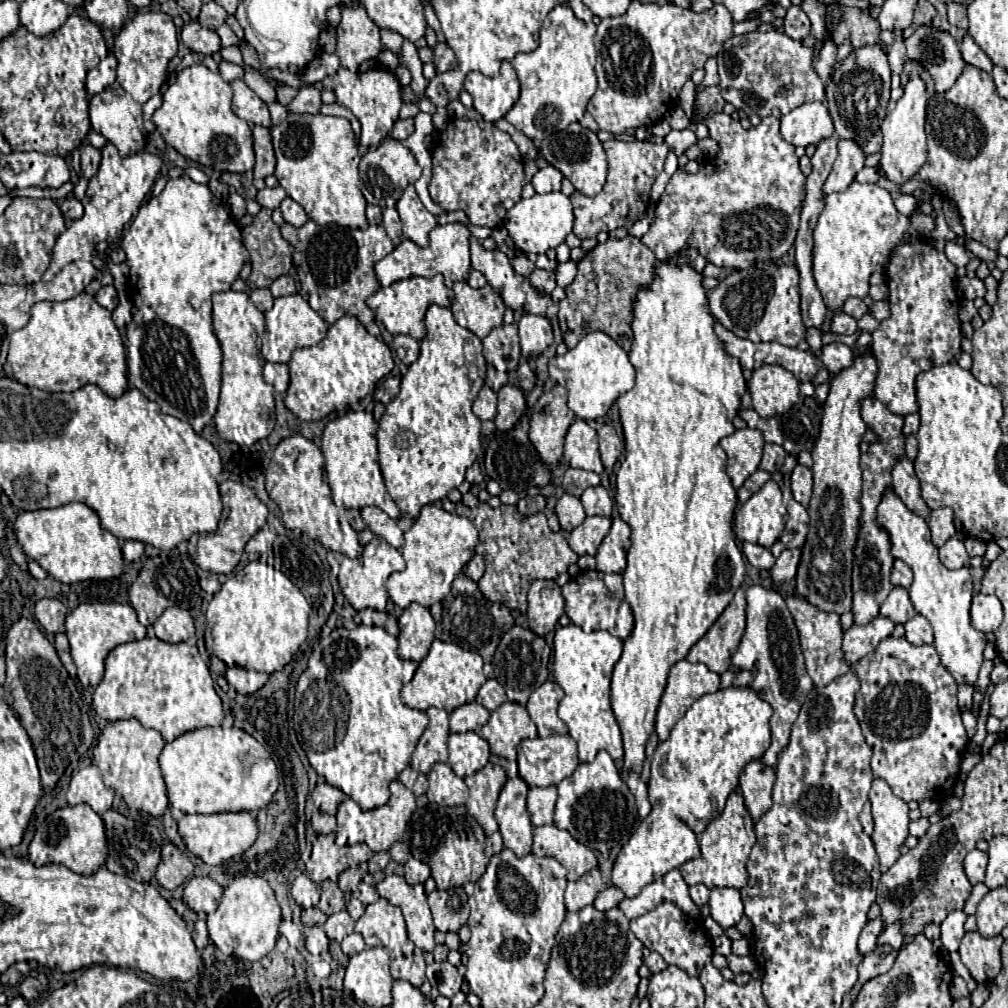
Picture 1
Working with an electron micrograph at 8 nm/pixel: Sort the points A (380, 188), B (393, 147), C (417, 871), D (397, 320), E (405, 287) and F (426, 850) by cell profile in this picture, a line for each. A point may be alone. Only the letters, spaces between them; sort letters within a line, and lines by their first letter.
A B
C
D E
F

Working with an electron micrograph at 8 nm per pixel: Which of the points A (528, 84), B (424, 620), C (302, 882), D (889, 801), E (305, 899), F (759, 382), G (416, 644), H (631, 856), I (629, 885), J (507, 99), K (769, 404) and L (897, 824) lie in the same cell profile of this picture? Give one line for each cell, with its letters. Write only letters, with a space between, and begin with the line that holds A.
A
B G
C E
D L
F K
H I
J

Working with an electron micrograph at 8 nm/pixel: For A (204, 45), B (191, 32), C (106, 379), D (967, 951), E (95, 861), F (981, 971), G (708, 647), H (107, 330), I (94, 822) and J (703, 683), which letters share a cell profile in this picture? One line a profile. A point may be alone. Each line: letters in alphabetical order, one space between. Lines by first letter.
A B
C H
D F
E I
G
J

